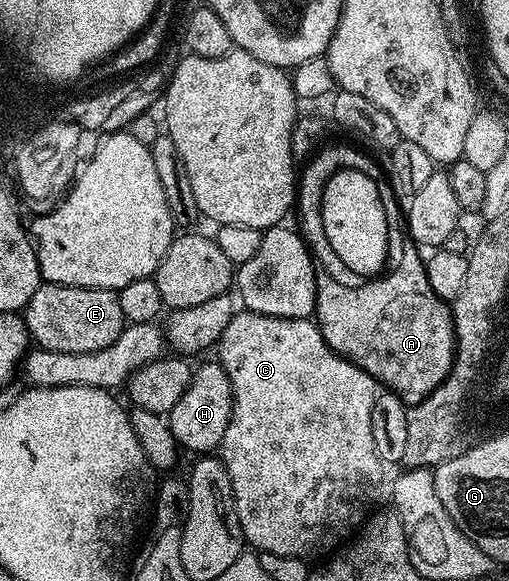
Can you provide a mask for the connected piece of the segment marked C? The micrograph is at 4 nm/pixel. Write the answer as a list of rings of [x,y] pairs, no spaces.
[[[249,311],[235,312],[234,318],[228,323],[228,327],[224,327],[224,335],[217,343],[216,360],[224,367],[232,387],[234,406],[228,431],[224,431],[220,456],[228,471],[228,479],[232,479],[232,495],[245,544],[258,553],[292,555],[307,559],[322,556],[325,558],[331,551],[337,550],[367,520],[366,508],[374,497],[374,488],[382,481],[384,462],[376,451],[376,439],[372,439],[372,407],[380,392],[379,386],[359,365],[353,365],[345,357],[335,353],[322,337],[317,324],[310,319],[284,319]]]

